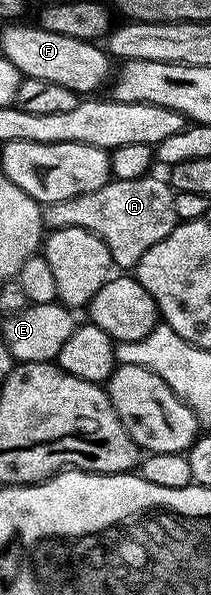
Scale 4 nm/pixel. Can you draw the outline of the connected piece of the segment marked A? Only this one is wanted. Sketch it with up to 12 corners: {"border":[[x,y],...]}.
{"border":[[121,174],[41,198],[39,228],[87,231],[116,269],[170,233],[173,188]]}

